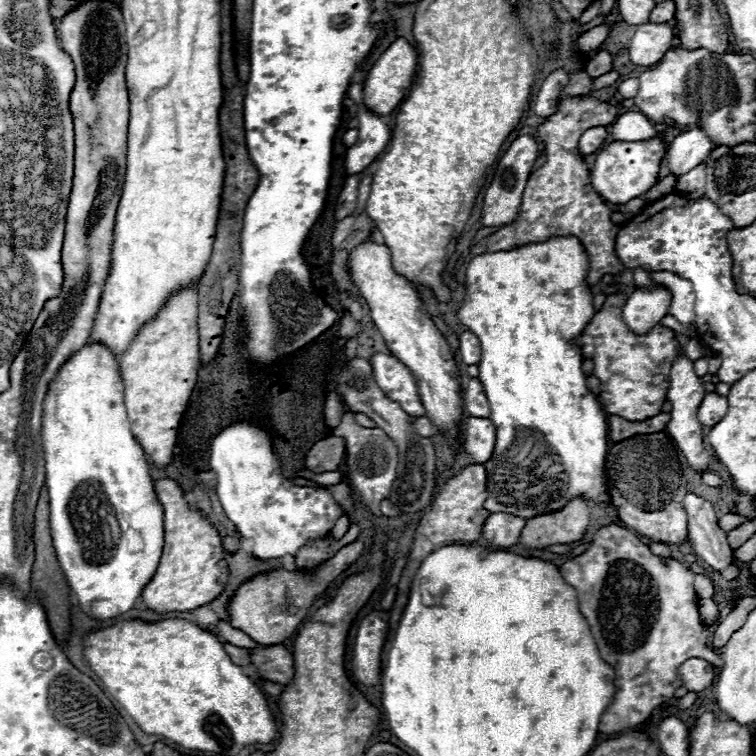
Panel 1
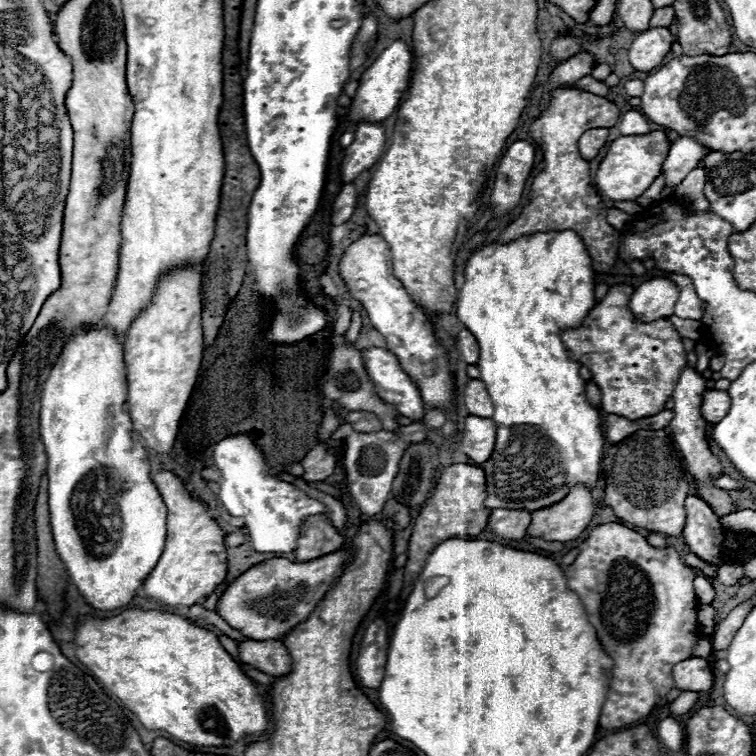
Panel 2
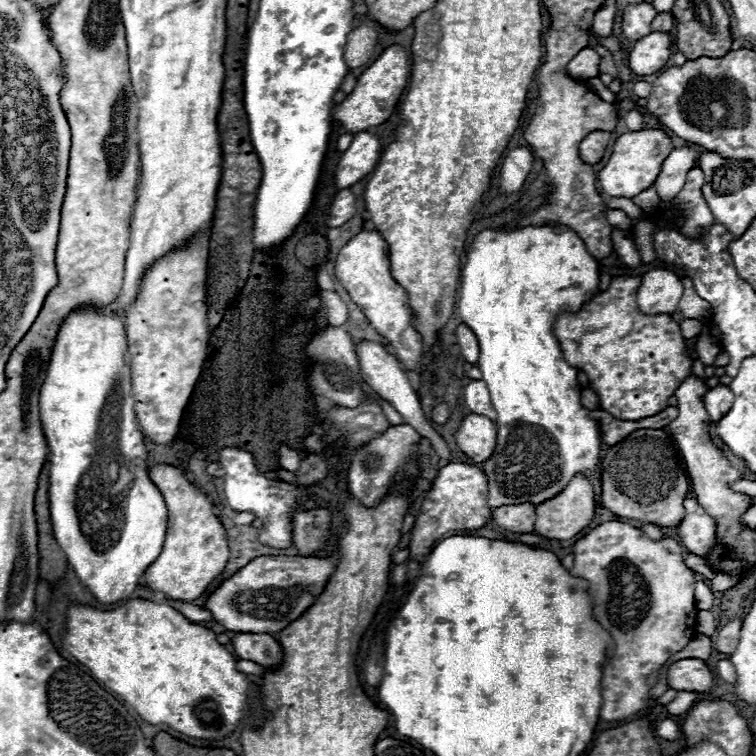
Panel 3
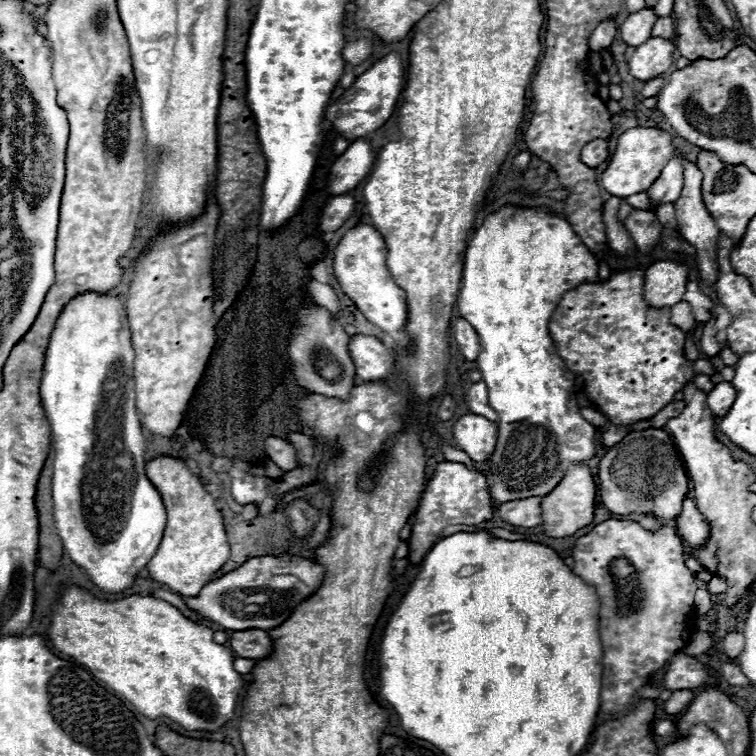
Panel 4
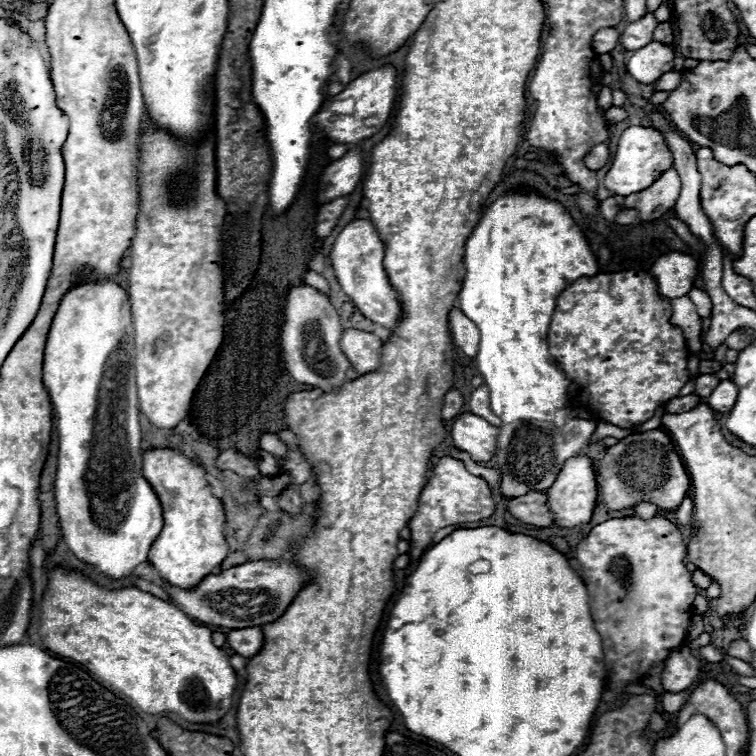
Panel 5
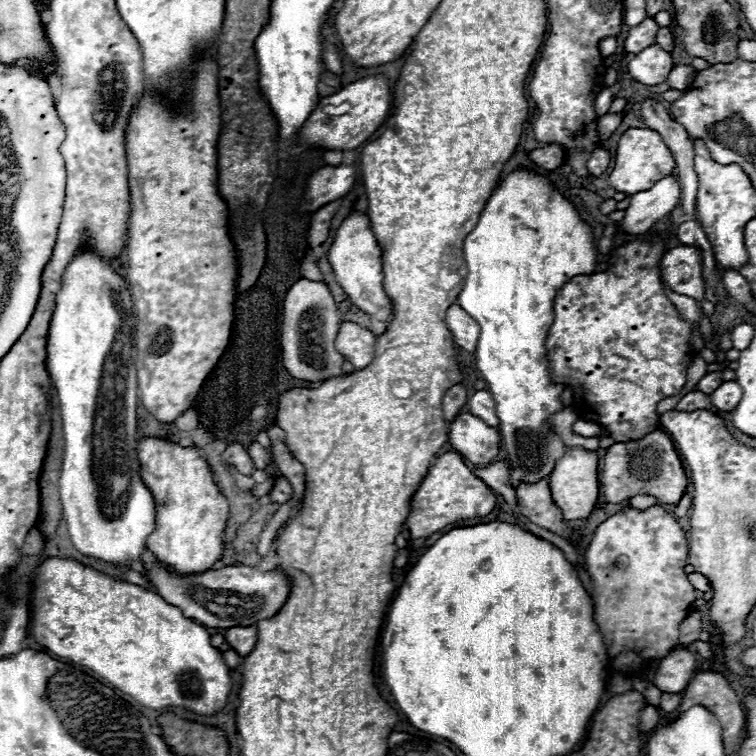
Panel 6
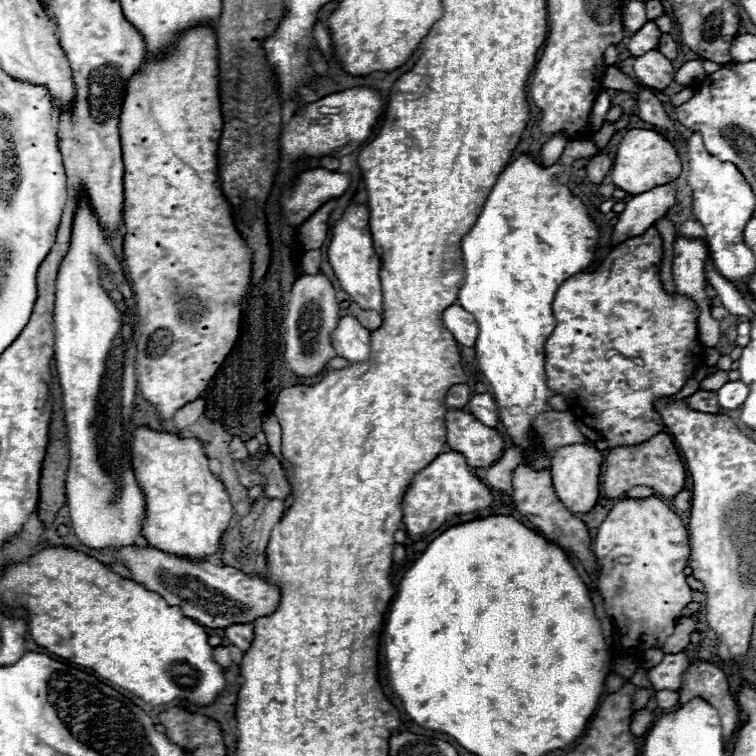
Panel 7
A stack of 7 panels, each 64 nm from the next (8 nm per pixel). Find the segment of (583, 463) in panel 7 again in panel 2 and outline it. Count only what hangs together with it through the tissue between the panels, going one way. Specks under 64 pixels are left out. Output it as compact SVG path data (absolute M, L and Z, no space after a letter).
M576 486L562 502L532 512L532 524L528 526L526 536L548 542L568 542L588 528L592 516L594 504L590 490Z

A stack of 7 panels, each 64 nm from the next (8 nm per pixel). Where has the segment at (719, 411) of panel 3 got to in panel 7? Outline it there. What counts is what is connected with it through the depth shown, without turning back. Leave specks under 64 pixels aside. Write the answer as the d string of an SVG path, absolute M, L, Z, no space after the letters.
M740 380L736 382L726 382L720 390L716 390L716 398L718 398L718 404L726 410L734 410L738 408L748 396L748 386Z

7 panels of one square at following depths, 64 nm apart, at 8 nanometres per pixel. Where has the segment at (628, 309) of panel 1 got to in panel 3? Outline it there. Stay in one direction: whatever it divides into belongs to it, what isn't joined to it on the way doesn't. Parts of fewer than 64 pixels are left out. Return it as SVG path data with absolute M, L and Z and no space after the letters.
M656 268L642 276L642 284L636 292L636 302L640 304L640 312L646 316L674 314L682 290L682 282L672 270Z

